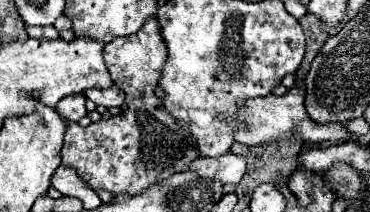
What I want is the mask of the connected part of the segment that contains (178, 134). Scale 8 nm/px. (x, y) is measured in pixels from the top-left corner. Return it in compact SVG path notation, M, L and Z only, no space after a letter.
M152 16L136 34L108 42L104 48L104 62L114 84L125 93L120 114L85 128L76 122L66 122L62 164L72 166L94 190L104 188L112 194L134 196L158 180L164 180L176 172L186 172L190 162L198 158L196 140L192 138L188 124L174 120L164 110L162 100L154 94L160 70L168 56L162 40L160 22Z

